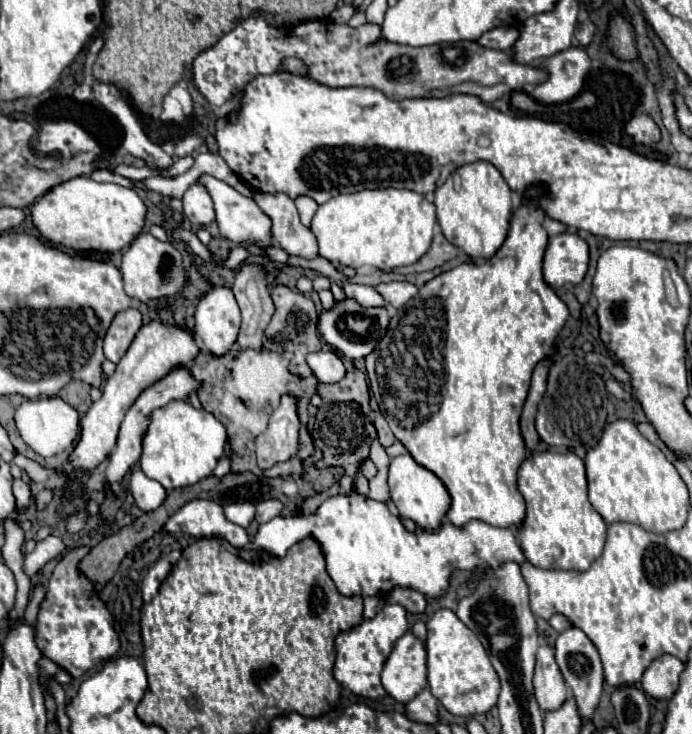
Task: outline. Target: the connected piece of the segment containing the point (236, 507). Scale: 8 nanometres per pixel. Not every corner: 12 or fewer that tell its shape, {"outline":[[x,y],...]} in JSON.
{"outline":[[251,502],[225,506],[229,522],[247,528],[255,518]]}

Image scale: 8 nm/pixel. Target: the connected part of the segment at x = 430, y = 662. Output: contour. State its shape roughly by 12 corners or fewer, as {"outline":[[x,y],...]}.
{"outline":[[451,612],[427,620],[431,694],[455,716],[497,704],[499,676]]}

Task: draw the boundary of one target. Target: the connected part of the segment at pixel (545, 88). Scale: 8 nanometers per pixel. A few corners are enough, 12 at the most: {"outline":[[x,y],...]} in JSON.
{"outline":[[583,48],[545,60],[547,82],[531,96],[545,104],[573,100],[591,72]]}

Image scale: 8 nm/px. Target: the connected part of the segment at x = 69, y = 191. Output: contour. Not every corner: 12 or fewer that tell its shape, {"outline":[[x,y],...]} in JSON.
{"outline":[[87,176],[31,206],[41,236],[119,252],[145,224],[135,190]]}

